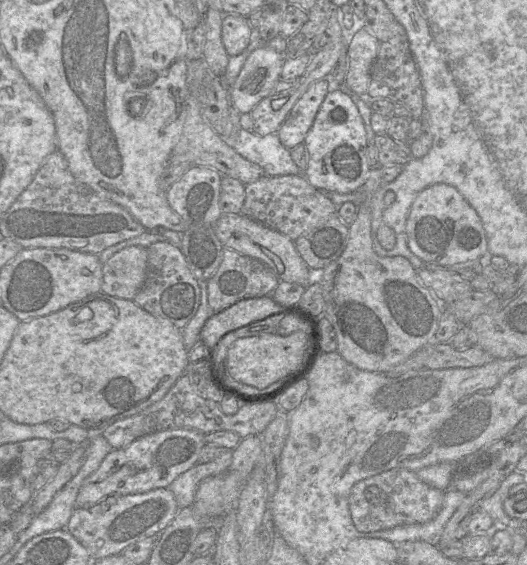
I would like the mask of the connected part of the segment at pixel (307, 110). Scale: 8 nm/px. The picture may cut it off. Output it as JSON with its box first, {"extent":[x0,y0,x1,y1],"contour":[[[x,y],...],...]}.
{"extent":[277,79,329,150],"contour":[[[320,79],[312,83],[296,101],[284,122],[277,130],[283,146],[291,150],[304,143],[318,109],[328,92],[329,82]]]}

